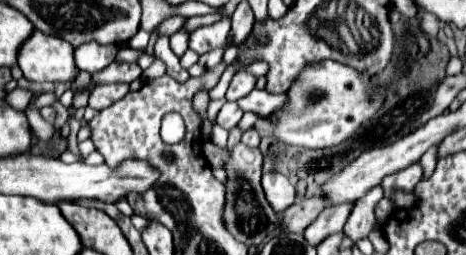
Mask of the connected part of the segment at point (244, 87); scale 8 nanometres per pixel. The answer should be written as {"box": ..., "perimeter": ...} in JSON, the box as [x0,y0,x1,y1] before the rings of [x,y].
{"box":[227,71,257,101],"perimeter":[[[241,71],[231,79],[231,85],[227,89],[227,101],[239,101],[241,97],[245,97],[247,93],[251,93],[255,89],[257,77],[251,75],[249,71]]]}

